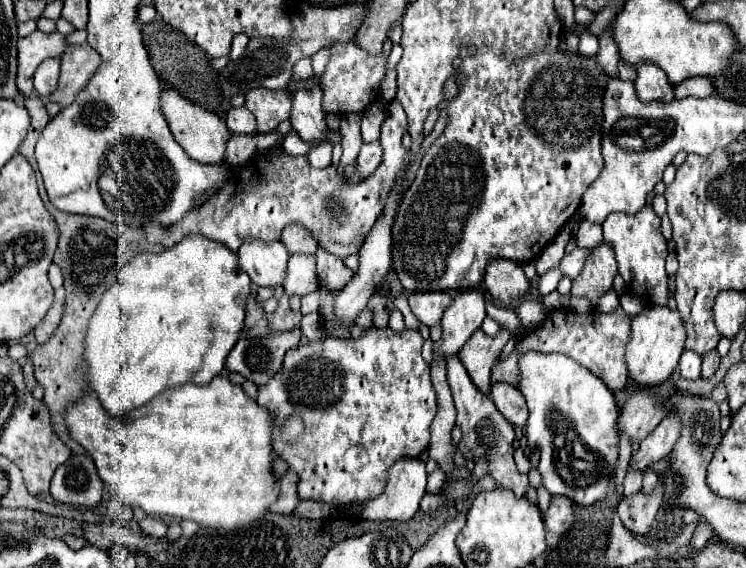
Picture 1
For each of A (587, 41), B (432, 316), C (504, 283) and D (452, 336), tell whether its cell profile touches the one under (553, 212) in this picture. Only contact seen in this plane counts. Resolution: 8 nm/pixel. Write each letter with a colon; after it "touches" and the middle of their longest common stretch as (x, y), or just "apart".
A: touches (585, 56)
B: touches (428, 291)
C: touches (498, 259)
D: touches (466, 289)

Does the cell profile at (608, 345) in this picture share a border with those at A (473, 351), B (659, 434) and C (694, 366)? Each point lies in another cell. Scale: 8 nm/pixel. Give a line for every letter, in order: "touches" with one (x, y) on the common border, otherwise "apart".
A: touches (491, 375)
B: apart
C: apart

